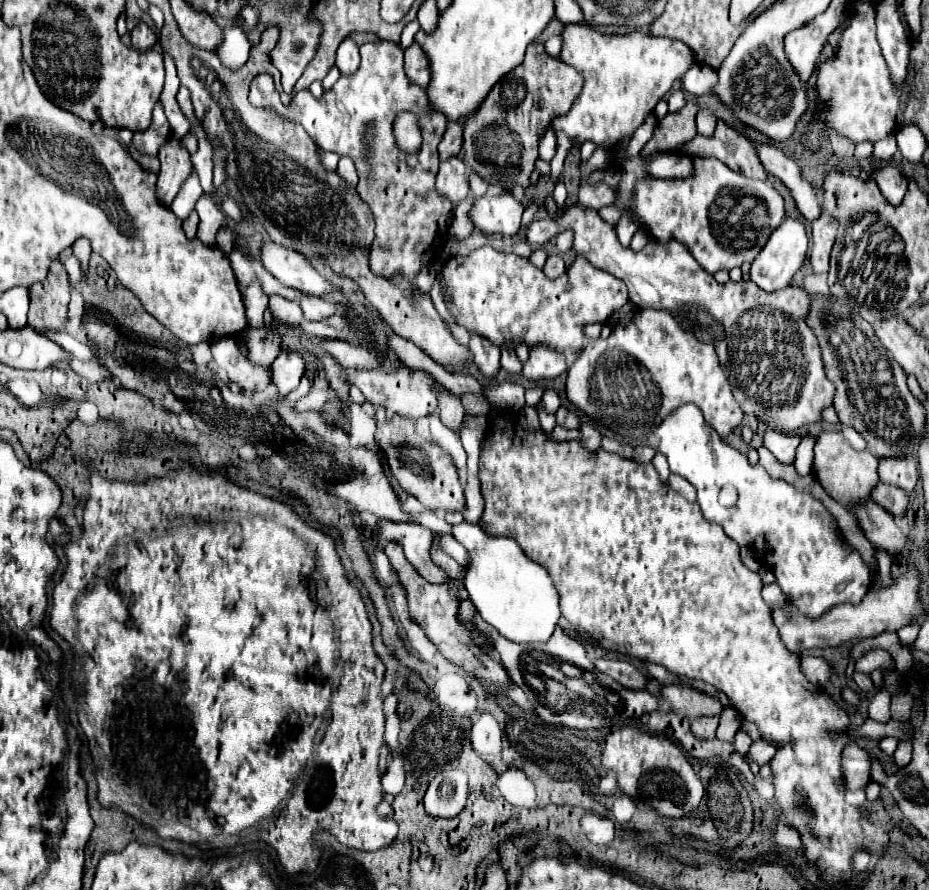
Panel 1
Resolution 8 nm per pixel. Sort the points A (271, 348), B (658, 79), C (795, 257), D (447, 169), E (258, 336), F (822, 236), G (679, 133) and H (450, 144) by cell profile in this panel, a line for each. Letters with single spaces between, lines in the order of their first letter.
A E
B
C
D
F
G
H

